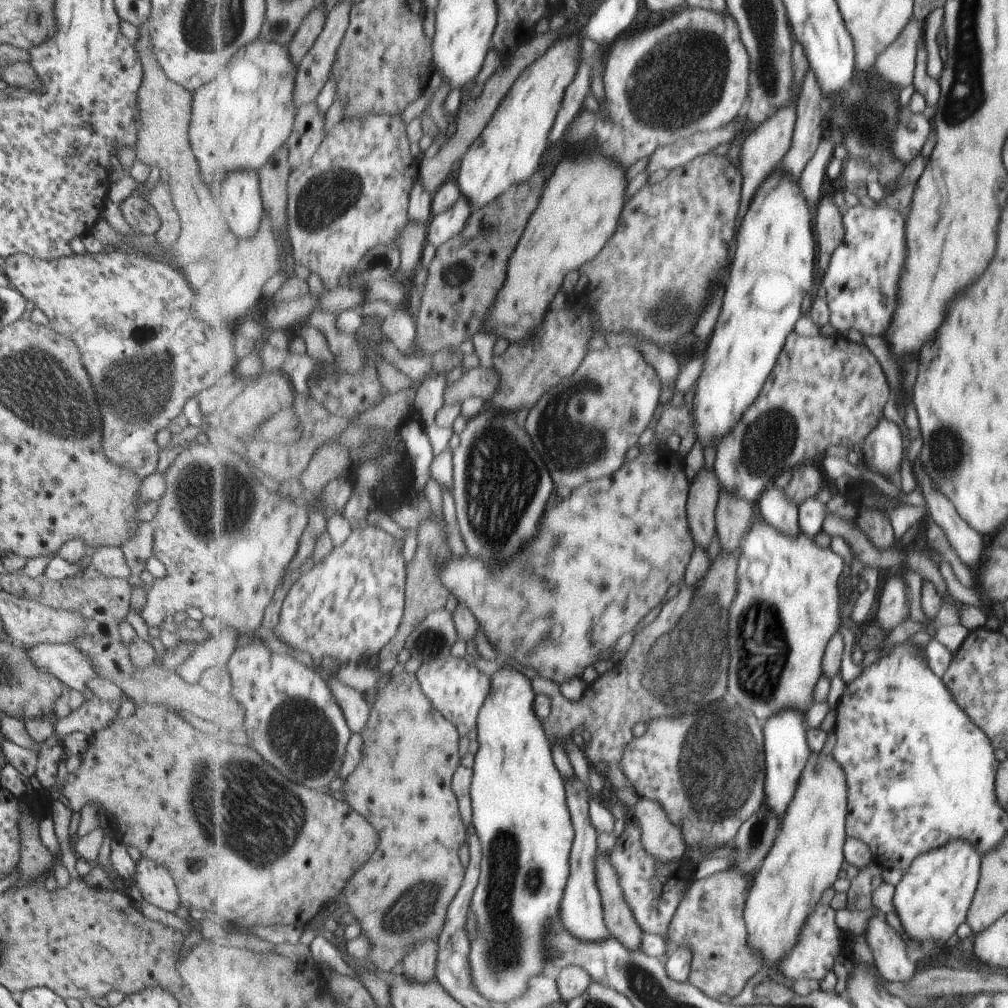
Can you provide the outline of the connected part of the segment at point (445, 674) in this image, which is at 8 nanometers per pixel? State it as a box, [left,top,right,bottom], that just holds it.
[416,655,491,736]

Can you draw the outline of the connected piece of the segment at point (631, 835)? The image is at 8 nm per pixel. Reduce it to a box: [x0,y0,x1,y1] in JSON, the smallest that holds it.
[610,816,694,938]

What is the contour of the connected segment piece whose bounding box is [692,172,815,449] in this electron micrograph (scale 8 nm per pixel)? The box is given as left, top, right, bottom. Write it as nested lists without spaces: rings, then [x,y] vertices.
[[[773,172],[757,189],[743,217],[739,233],[736,234],[737,250],[733,256],[733,270],[729,270],[731,280],[727,284],[723,300],[723,312],[719,316],[715,336],[707,345],[707,362],[703,354],[703,370],[697,380],[693,398],[693,427],[702,447],[717,438],[717,449],[722,438],[738,425],[745,410],[755,402],[767,378],[771,376],[787,336],[795,330],[795,324],[803,316],[804,307],[801,306],[804,306],[815,282],[815,236],[811,228],[811,209],[799,181],[795,182],[785,172]]]

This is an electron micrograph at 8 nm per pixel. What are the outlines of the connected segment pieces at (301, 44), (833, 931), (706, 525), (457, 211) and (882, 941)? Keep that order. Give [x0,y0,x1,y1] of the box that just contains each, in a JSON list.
[[290,1,327,66],[778,904,847,980],[688,467,720,548],[427,195,473,249],[863,912,917,985]]

